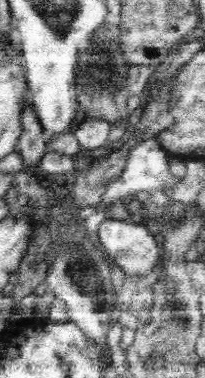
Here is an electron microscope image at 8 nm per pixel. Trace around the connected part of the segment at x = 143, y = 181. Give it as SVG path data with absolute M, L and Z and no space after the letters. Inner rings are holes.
M158 136L150 137L146 141L142 141L139 145L134 147L128 155L125 169L120 177L114 179L108 189L103 193L103 196L98 200L96 208L98 213L103 216L104 211L108 209L108 205L116 203L122 197L126 195L134 196L140 191L146 191L152 193L155 191L168 191L168 189L174 189L178 183L182 180L176 180L169 171L168 154L161 147L161 143L158 141Z

